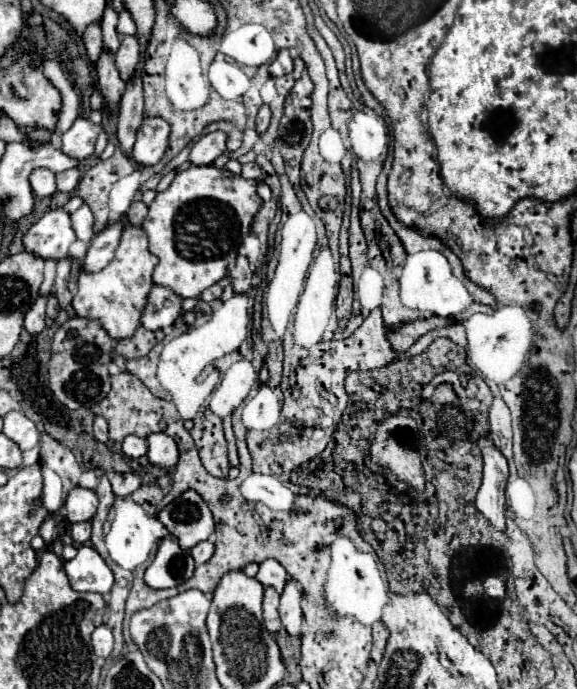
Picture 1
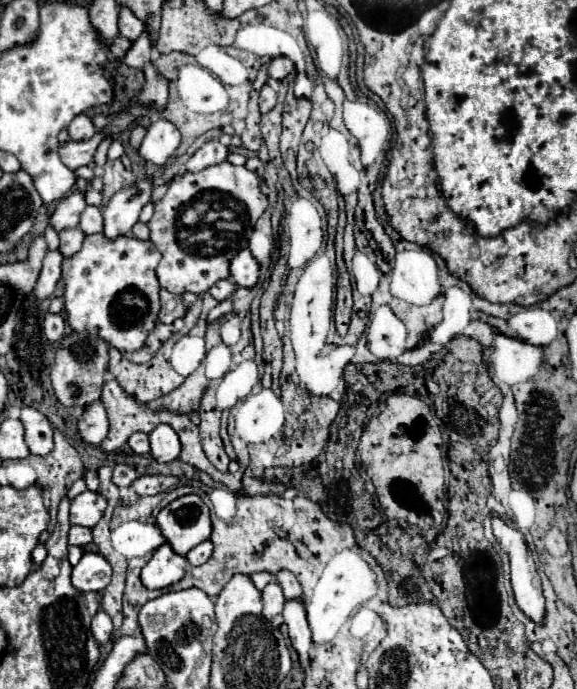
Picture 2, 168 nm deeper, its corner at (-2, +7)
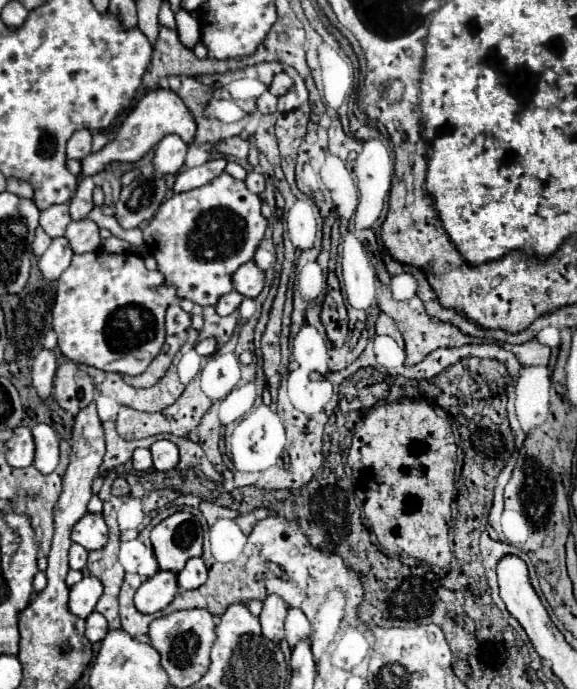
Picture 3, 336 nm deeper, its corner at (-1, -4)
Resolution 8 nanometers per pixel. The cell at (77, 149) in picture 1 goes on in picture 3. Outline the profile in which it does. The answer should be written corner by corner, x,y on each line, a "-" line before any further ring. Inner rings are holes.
90,130
74,132
72,138
66,144
66,156
76,158
76,160
84,160
84,156
88,156
90,152
92,152
92,134
90,134

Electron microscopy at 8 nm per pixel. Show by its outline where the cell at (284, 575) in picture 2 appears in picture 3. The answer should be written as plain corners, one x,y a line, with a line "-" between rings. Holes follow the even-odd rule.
290,608
288,610
288,618
286,618
286,640
290,650
300,642
300,640
308,640
310,638
310,622
304,616
302,610
298,608

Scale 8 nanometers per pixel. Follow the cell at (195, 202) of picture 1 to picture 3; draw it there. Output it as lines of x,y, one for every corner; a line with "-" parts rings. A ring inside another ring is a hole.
226,172
216,176
216,180
208,182
206,186
174,194
160,206
160,210
142,230
142,234
148,252
158,262
158,270
164,274
166,282
178,288
178,298
188,298
200,306
216,306
220,296
226,296
228,292
234,290
232,274
242,264
254,258
258,242
262,240
268,226
268,220
264,220
264,216
260,214
260,206
262,200
256,194
252,194
244,182
232,178

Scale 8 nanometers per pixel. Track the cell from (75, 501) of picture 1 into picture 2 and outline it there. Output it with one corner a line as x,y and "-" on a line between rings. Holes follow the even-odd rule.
85,489
71,501
71,525
83,525
83,527
95,527
97,521
103,517
103,511
107,507
105,497
101,493

